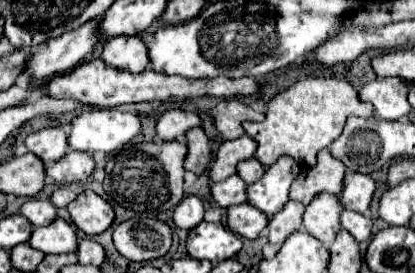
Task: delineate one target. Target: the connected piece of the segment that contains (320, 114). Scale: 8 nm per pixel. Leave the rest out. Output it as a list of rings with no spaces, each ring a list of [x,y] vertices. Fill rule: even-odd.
[[[305,77],[293,83],[289,89],[273,95],[267,101],[265,119],[259,123],[245,121],[245,133],[257,141],[255,157],[265,167],[275,163],[281,153],[291,155],[299,165],[313,167],[317,159],[317,151],[325,149],[341,135],[343,123],[349,115],[357,117],[371,117],[373,107],[357,97],[357,89],[351,87],[347,81],[335,81],[331,77]]]

